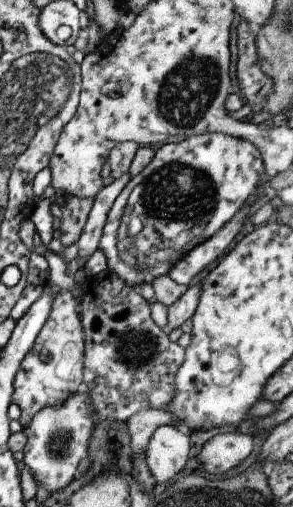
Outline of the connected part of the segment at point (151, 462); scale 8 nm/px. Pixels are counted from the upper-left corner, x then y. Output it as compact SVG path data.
M172 424L159 426L144 450L145 464L156 484L173 480L189 458L189 439Z

